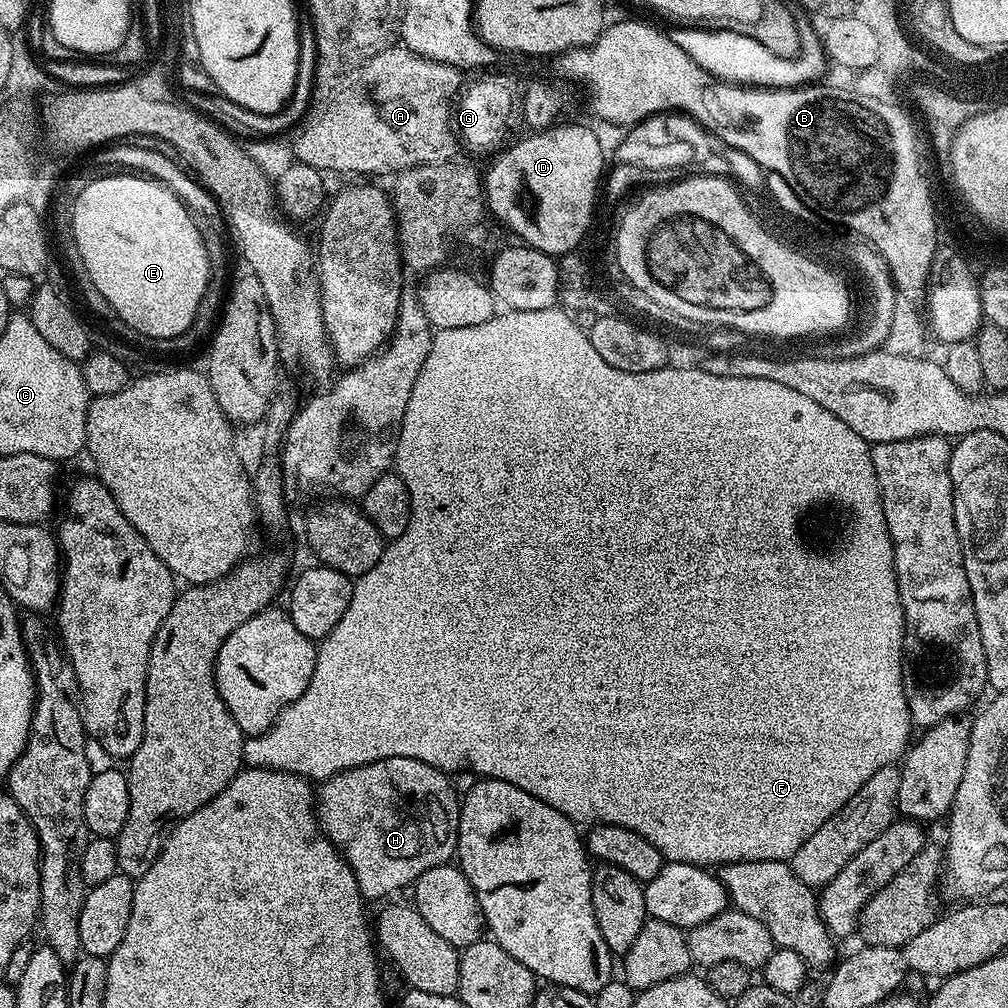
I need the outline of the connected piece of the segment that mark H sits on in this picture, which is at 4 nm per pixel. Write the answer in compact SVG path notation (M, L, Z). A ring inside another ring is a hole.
M382 758L370 762L366 766L351 768L345 772L334 774L328 780L319 785L318 795L316 797L316 819L320 821L320 829L324 831L325 836L332 841L337 852L344 857L344 861L354 870L354 878L360 887L360 895L365 901L372 900L383 901L387 892L396 892L399 888L415 885L416 879L426 870L430 870L439 864L449 863L456 854L456 839L458 838L458 826L460 825L460 800L458 792L452 789L452 784L447 775L439 772L434 766L426 762L418 762L418 758Z

